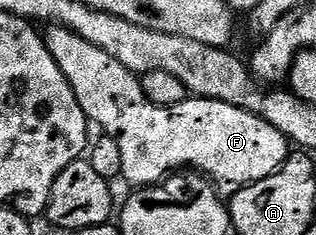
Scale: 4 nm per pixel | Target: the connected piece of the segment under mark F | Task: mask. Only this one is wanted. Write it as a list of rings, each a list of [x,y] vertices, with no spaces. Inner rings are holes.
[[[54,25],[49,30],[44,35],[46,47],[56,65],[60,65],[60,73],[64,73],[68,85],[72,85],[72,93],[76,93],[76,101],[80,101],[80,109],[84,109],[87,120],[93,126],[95,123],[105,138],[116,141],[116,146],[120,148],[121,178],[127,179],[131,188],[150,187],[153,183],[161,183],[168,175],[189,169],[205,175],[223,196],[229,197],[250,183],[264,181],[276,173],[292,153],[292,144],[284,133],[280,133],[280,129],[242,107],[197,97],[187,97],[180,105],[171,107],[152,105],[152,101],[144,97],[141,78],[124,69],[116,57],[108,57],[104,49],[96,49],[96,45],[84,41],[84,37],[67,27]]]

